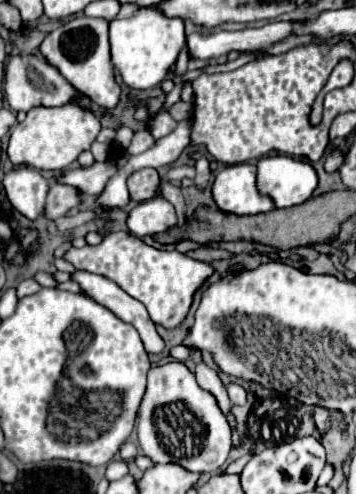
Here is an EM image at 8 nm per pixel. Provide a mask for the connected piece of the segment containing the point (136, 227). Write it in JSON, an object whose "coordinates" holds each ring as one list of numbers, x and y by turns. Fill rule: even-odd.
{"coordinates":[[152,198,136,204,128,214,128,230,142,238,166,232,176,224,174,206,164,198]]}

